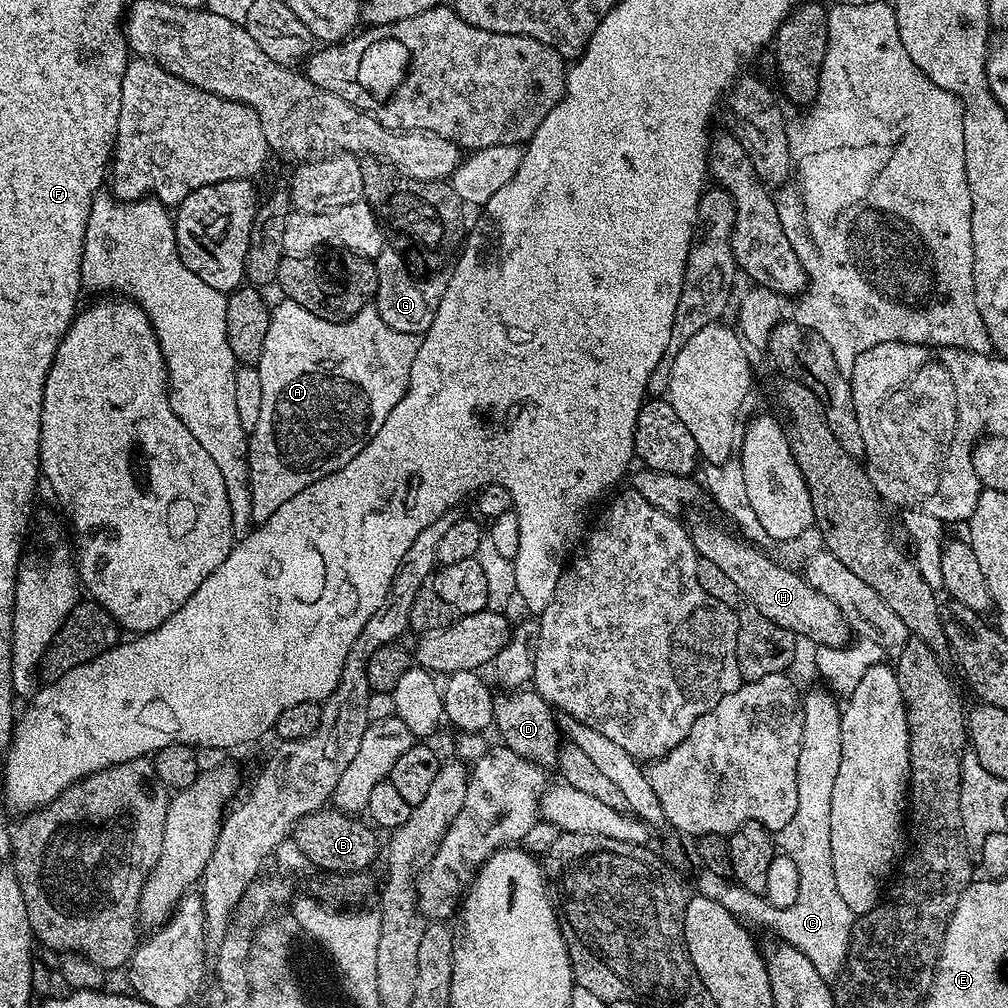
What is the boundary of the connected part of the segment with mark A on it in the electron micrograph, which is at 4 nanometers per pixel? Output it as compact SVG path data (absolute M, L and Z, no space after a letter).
M284 298L281 301L281 304L277 308L275 305L270 312L270 326L266 330L266 342L258 365L262 378L262 410L258 414L258 422L250 430L250 439L248 440L248 477L252 491L252 519L256 522L270 518L273 508L282 506L282 502L294 498L294 494L298 494L302 490L306 490L306 486L318 482L318 478L338 471L351 456L356 456L372 441L374 434L378 434L378 430L382 430L382 422L386 422L390 410L394 410L394 406L398 406L398 402L406 394L410 382L410 366L414 366L414 354L418 354L418 346L421 342L420 336L390 330L386 326L386 322L382 322L375 307L372 306L349 315L347 318L327 320L310 314L310 310L298 306L292 300Z

